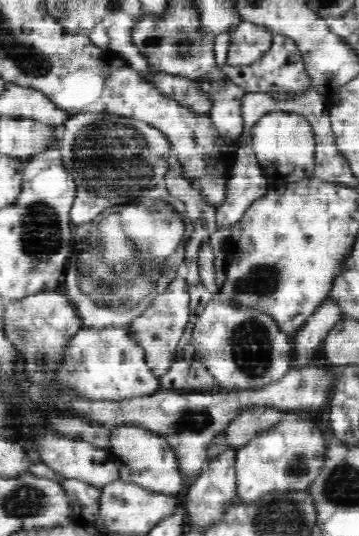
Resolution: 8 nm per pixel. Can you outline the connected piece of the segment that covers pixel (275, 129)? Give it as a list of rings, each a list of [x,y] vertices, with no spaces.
[[[287,111],[266,113],[253,125],[251,138],[254,155],[267,176],[278,176],[288,183],[296,183],[314,173],[315,137],[311,123],[302,115]]]

